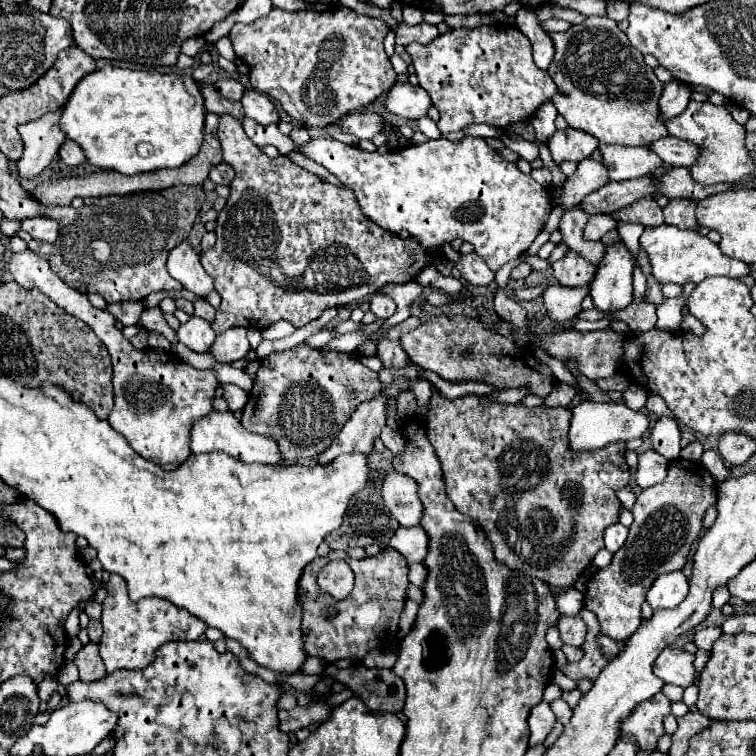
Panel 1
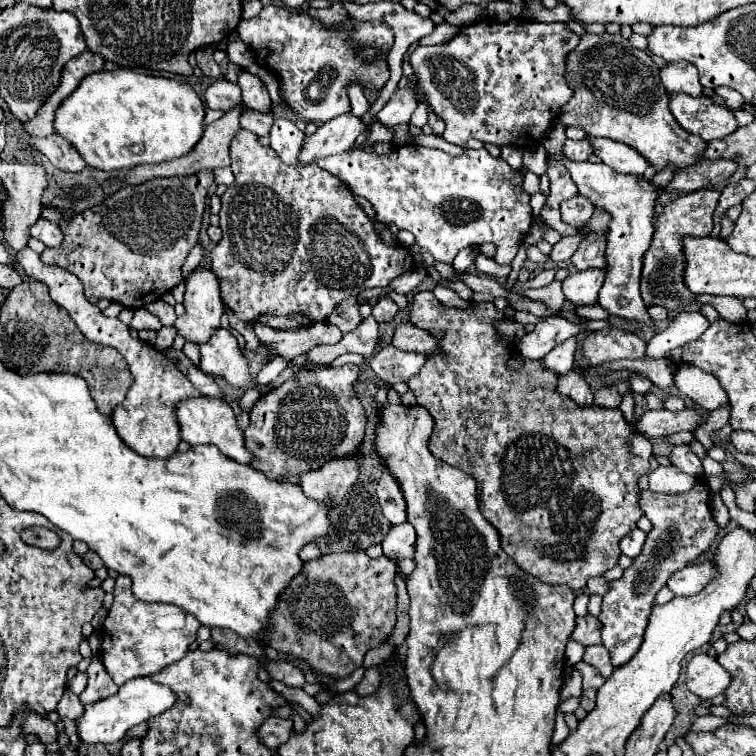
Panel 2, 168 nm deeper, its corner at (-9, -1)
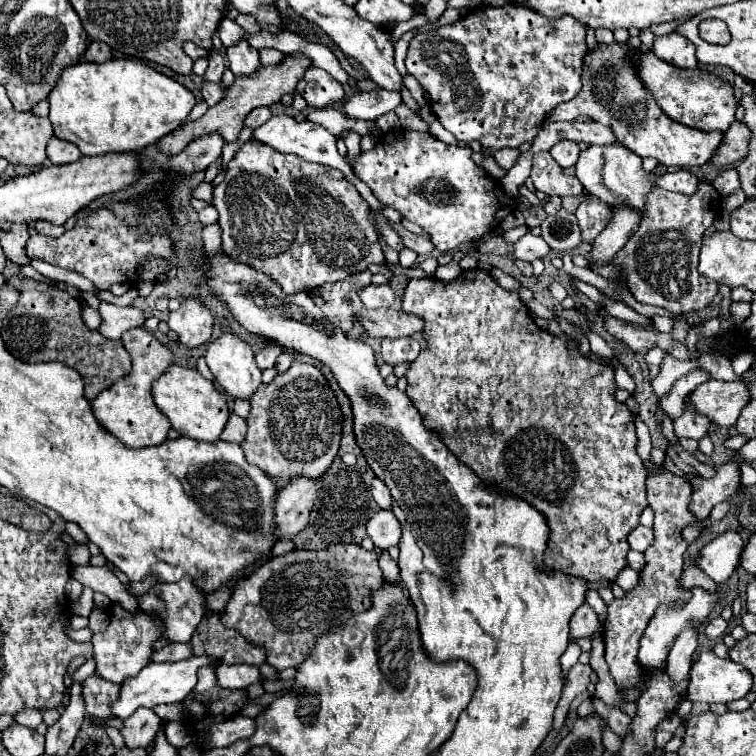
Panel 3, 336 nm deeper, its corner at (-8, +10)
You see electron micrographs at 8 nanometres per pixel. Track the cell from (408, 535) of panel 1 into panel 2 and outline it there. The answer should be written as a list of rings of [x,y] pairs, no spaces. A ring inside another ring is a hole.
[[[409,522],[391,526],[387,536],[381,542],[383,554],[393,560],[401,558],[413,558],[413,548],[415,548],[415,528]]]

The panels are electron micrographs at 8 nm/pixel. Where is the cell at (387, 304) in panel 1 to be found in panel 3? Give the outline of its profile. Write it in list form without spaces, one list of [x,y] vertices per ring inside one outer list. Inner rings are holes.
[[[388,283],[384,285],[368,285],[362,289],[360,299],[366,309],[380,309],[380,307],[392,307],[394,305],[394,291]]]

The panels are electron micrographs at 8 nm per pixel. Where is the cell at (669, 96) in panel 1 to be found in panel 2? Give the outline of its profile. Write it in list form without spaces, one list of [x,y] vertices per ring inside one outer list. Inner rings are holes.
[[[683,60],[661,68],[661,82],[669,92],[685,92],[689,96],[701,96],[703,92],[703,86],[699,84],[697,68]]]

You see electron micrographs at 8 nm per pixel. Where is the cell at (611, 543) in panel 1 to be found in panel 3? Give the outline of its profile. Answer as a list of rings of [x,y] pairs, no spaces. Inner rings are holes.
[[[638,525],[636,529],[632,529],[628,533],[628,543],[634,551],[640,551],[644,553],[648,547],[650,547],[650,541],[652,541],[652,527],[642,527]]]

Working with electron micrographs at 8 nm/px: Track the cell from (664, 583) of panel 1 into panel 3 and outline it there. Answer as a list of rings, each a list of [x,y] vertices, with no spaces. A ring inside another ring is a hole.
[[[736,531],[718,535],[714,541],[702,547],[694,565],[700,567],[716,583],[726,583],[732,575],[742,553],[742,539]]]

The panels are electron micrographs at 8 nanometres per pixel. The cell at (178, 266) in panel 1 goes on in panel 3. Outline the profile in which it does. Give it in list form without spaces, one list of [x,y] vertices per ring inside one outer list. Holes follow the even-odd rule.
[[[188,295],[168,317],[170,329],[178,333],[178,341],[186,347],[200,347],[210,341],[212,321],[212,311],[192,295]]]

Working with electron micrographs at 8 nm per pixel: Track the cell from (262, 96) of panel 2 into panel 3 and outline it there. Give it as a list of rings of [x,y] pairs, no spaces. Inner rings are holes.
[[[240,41],[238,45],[226,49],[226,55],[230,61],[230,69],[236,77],[252,77],[262,67],[258,51],[246,41]]]

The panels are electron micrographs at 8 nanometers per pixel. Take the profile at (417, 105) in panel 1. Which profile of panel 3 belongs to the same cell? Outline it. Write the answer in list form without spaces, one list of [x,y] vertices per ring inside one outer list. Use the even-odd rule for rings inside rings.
[[[376,89],[376,91],[362,91],[356,95],[350,95],[344,103],[346,117],[352,119],[376,119],[384,113],[394,111],[398,105],[402,105],[402,95],[396,91]]]

